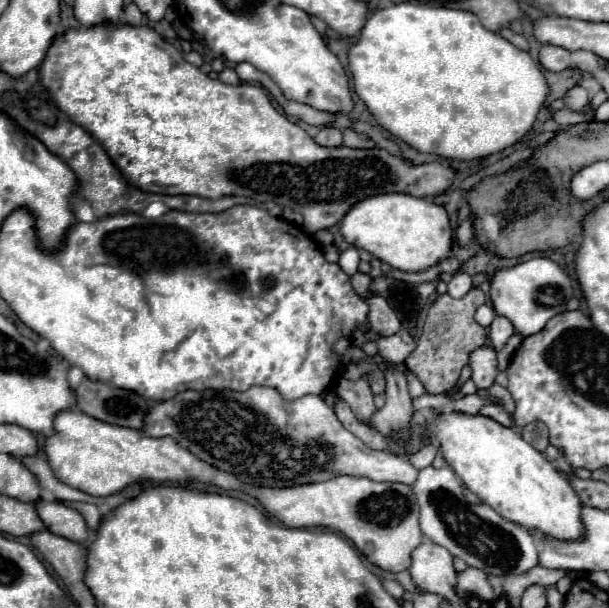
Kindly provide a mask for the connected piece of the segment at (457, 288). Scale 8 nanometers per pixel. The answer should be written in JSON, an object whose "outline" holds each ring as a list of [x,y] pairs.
{"outline":[[[457,272],[457,274],[453,274],[453,280],[449,282],[447,294],[449,294],[451,298],[463,298],[471,288],[473,288],[471,276],[465,274],[465,272]]]}

